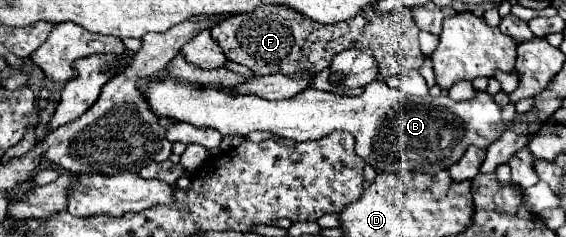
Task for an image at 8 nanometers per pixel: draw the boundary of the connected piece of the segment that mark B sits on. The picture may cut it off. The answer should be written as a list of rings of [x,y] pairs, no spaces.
[[[160,80],[160,82],[150,82],[148,88],[144,90],[144,96],[150,104],[150,108],[154,108],[154,112],[160,118],[172,118],[176,122],[190,122],[194,126],[206,126],[206,128],[216,128],[218,132],[222,132],[224,136],[228,134],[250,134],[256,130],[270,130],[278,136],[284,138],[292,138],[292,140],[318,140],[324,138],[328,134],[332,134],[334,130],[342,130],[342,132],[350,132],[356,138],[356,154],[368,162],[370,166],[374,166],[378,172],[396,172],[396,170],[412,170],[412,172],[426,172],[426,174],[434,174],[438,170],[448,168],[450,164],[454,164],[454,160],[458,160],[458,156],[462,156],[462,152],[474,144],[478,148],[488,148],[492,142],[496,142],[504,130],[516,122],[522,122],[526,118],[526,114],[516,114],[514,120],[506,122],[502,118],[502,108],[492,100],[492,96],[484,90],[476,90],[474,98],[464,100],[464,102],[456,102],[450,100],[448,96],[440,96],[434,100],[428,100],[426,104],[412,104],[406,102],[402,104],[402,90],[398,88],[390,88],[386,82],[370,82],[362,88],[362,94],[338,94],[338,92],[320,92],[314,88],[306,88],[302,92],[298,92],[292,98],[286,100],[264,100],[252,94],[226,94],[222,92],[222,86],[192,86],[192,84],[182,84],[182,82],[174,82],[174,80]]]

